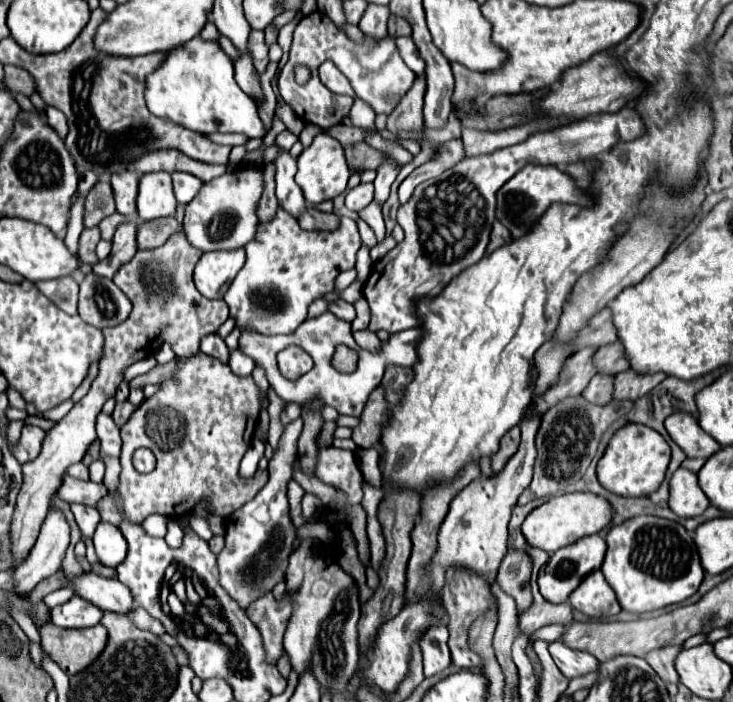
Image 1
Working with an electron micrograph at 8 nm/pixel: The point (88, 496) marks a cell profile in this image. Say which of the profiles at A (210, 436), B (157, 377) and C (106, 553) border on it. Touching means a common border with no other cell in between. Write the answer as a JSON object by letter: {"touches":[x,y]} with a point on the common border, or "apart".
{"A":{"touches":[101,499]},"B":"apart","C":"apart"}

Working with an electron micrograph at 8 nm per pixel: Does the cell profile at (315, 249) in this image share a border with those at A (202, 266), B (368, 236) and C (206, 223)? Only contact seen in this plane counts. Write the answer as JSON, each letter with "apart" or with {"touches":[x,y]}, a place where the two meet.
{"A":{"touches":[237,271]},"B":{"touches":[358,232]},"C":{"touches":[251,237]}}

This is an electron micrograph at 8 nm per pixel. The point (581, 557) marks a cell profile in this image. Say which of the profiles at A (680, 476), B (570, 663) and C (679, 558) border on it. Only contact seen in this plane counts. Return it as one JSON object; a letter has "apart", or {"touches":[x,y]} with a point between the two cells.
{"A":"apart","B":"apart","C":{"touches":[605,552]}}

